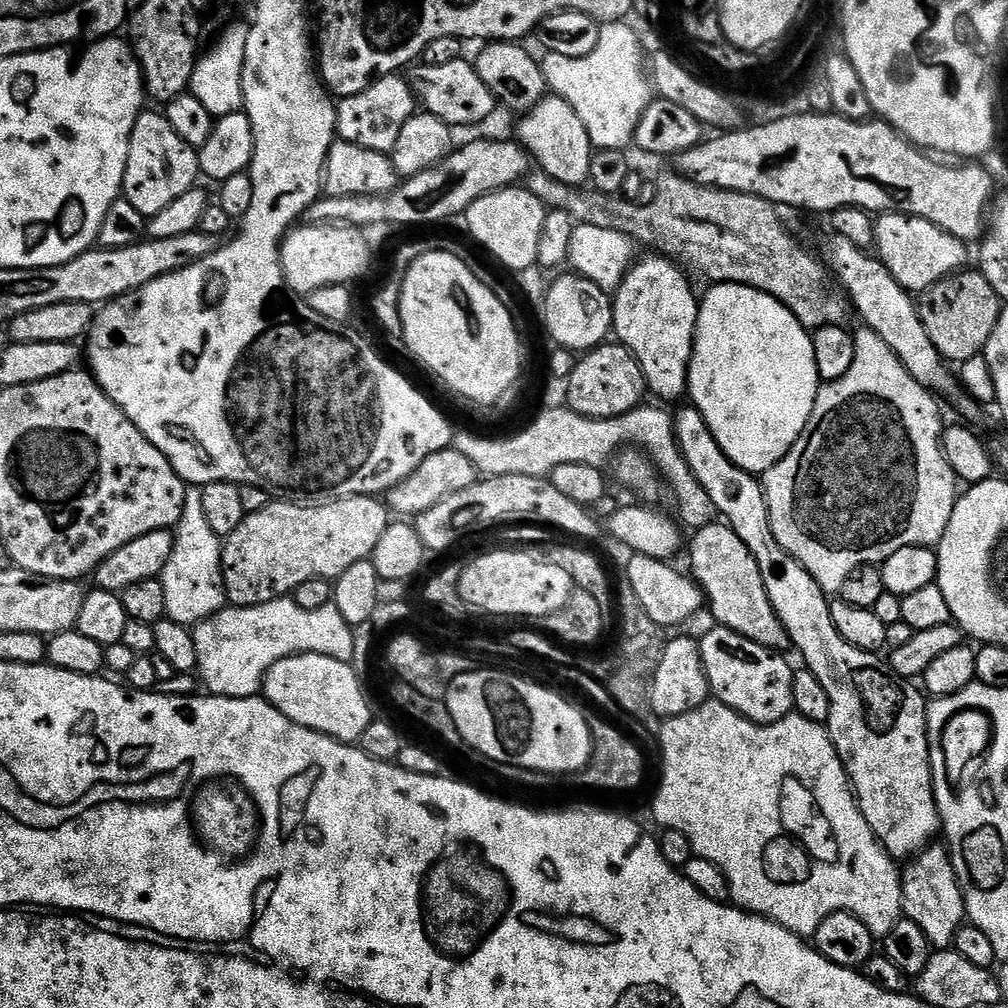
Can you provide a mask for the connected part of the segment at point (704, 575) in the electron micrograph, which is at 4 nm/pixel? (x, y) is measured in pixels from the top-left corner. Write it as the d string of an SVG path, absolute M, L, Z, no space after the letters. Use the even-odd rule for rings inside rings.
M708 524L693 534L690 575L699 584L707 611L712 611L716 619L713 621L719 627L734 630L734 634L750 642L758 642L758 646L770 648L777 654L787 653L792 648L792 639L780 625L774 606L770 606L770 598L762 582L762 570L758 570L754 554L746 550L746 542L742 542L742 538L738 538L727 524Z

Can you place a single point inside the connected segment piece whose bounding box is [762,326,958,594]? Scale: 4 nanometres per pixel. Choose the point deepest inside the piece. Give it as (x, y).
(868, 476)

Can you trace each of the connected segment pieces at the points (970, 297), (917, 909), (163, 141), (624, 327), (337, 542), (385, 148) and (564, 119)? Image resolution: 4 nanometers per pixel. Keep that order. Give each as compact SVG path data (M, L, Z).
M979 270L968 271L954 272L945 280L939 280L934 286L919 293L916 300L916 309L922 318L922 326L926 328L927 337L945 361L957 365L966 362L966 358L983 353L1002 311L1002 302L998 294L994 294L994 286L986 282Z
M929 846L902 872L902 912L926 934L937 949L944 950L955 941L956 932L965 923L964 895L947 847Z
M151 110L140 113L134 122L134 130L130 134L130 150L126 158L126 174L122 189L123 199L138 210L146 218L158 214L158 210L166 210L174 198L182 198L191 188L197 187L196 176L201 175L200 158L197 149L191 148L170 126L167 115Z
M660 254L648 255L652 256L633 263L614 293L612 332L615 339L632 352L652 396L683 401L688 390L688 367L700 313L698 296L692 293L691 282L671 259Z
M347 496L344 500L311 506L269 502L262 510L247 513L242 526L238 526L238 530L234 530L234 534L223 541L222 570L227 603L237 608L265 604L287 597L298 586L302 586L302 582L310 582L310 578L332 580L341 576L350 570L350 566L371 557L378 546L378 538L386 534L389 523L390 509L387 503L375 496Z
M403 75L381 76L372 85L353 96L345 96L336 110L336 130L339 139L354 146L391 153L402 126L417 111L418 101Z
M545 94L527 114L521 115L519 120L518 143L539 171L550 174L550 178L558 178L558 182L577 186L589 183L594 141L590 138L586 126L582 126L582 118L578 118L570 102L560 96Z

